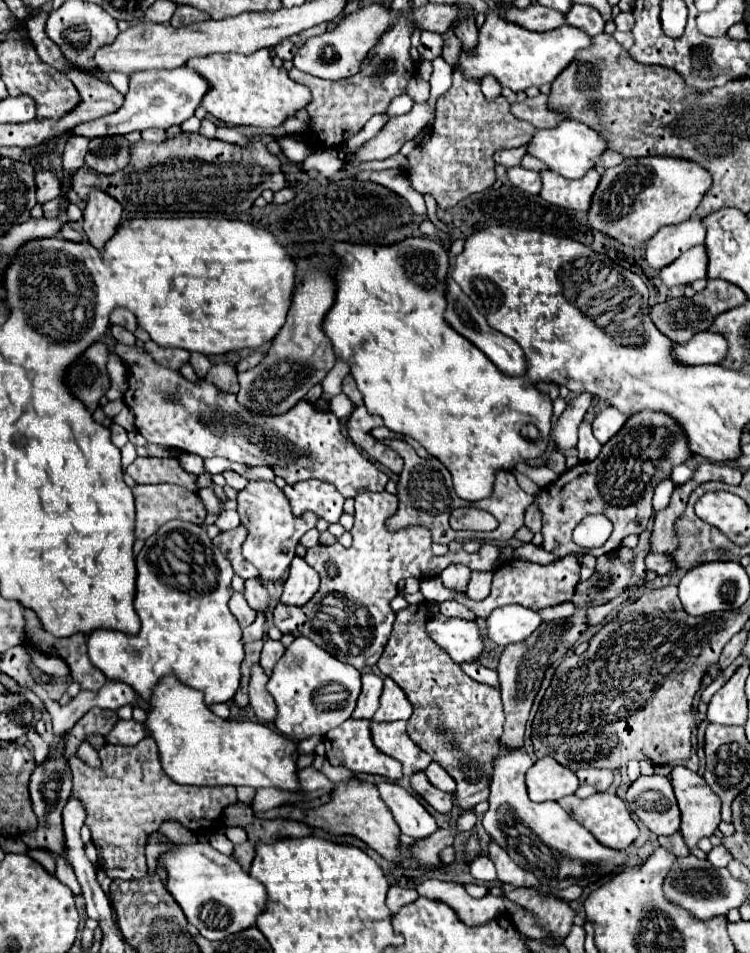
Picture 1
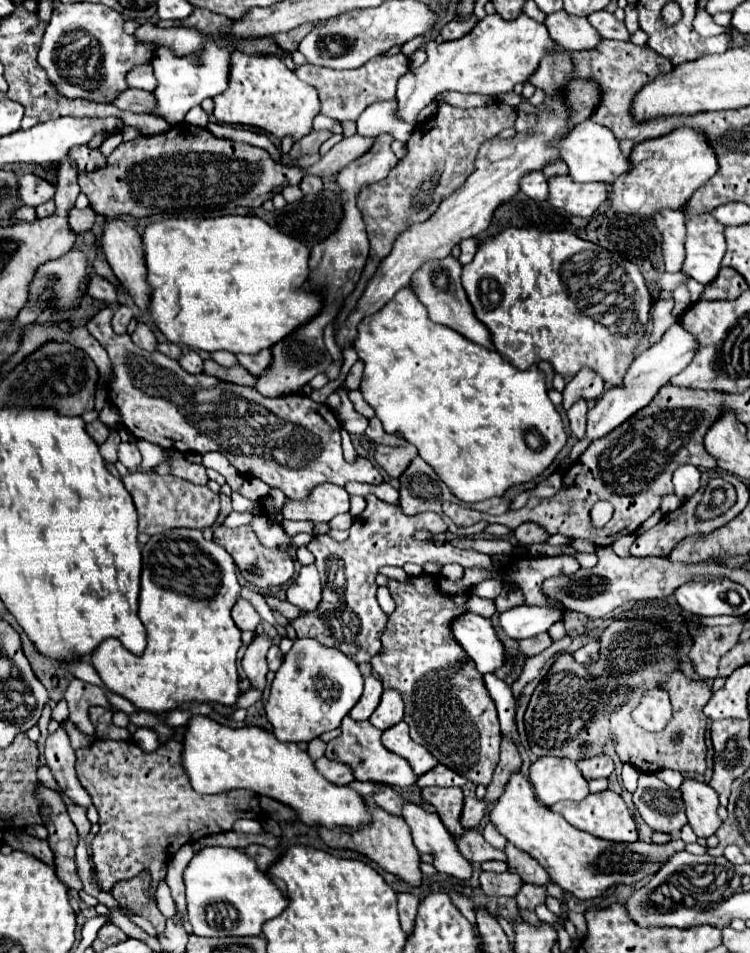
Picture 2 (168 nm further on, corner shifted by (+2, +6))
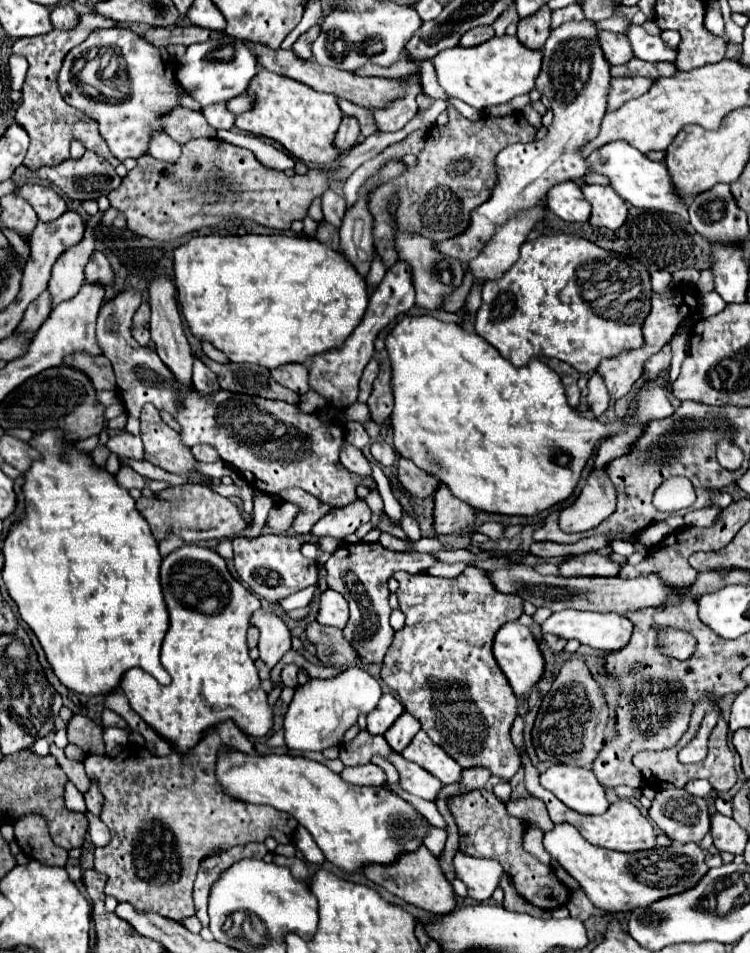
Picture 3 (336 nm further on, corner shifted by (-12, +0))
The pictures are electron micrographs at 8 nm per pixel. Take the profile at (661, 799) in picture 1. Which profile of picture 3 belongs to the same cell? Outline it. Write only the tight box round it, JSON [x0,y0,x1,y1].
[649,788,709,842]

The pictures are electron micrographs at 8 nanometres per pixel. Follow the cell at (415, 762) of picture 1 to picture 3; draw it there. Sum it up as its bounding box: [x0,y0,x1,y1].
[401,730,461,784]

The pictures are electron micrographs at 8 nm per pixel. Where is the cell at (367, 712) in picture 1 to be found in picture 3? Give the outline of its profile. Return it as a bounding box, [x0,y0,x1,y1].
[367,694,401,734]

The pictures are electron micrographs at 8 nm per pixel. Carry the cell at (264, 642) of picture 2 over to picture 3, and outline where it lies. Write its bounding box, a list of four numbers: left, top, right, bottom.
[251,610,291,668]

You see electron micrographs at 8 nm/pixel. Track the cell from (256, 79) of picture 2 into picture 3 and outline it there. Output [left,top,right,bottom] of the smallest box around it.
[235,70,343,166]

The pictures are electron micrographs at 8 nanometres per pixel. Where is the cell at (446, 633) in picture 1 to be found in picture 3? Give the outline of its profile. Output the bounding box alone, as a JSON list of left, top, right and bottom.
[493,624,543,694]

